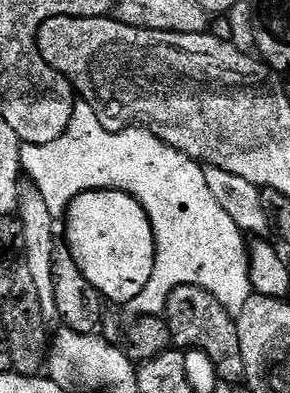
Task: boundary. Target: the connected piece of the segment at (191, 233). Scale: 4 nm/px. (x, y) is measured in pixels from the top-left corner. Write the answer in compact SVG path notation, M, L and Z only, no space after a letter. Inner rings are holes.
M81 100L73 107L71 124L51 144L24 144L21 148L21 168L24 177L32 186L39 188L39 196L51 208L54 216L61 216L68 211L70 204L88 190L122 190L129 194L147 212L155 236L155 268L147 288L127 304L127 310L133 316L161 316L167 308L171 292L180 286L198 286L211 292L221 301L223 308L231 315L243 312L243 304L253 294L253 285L249 275L249 252L247 238L223 210L222 205L211 196L207 188L205 166L189 158L183 152L163 144L159 136L150 130L140 128L117 128L112 134L101 127L102 115L98 114L88 102Z

